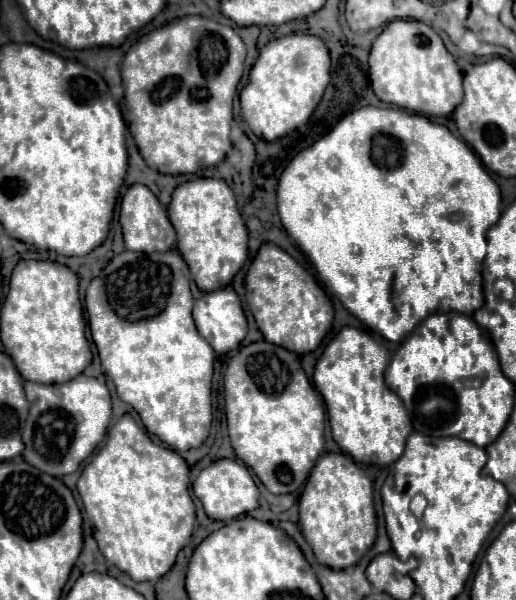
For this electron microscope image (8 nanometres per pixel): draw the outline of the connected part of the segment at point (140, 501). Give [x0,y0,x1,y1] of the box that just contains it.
[78,415,196,581]

